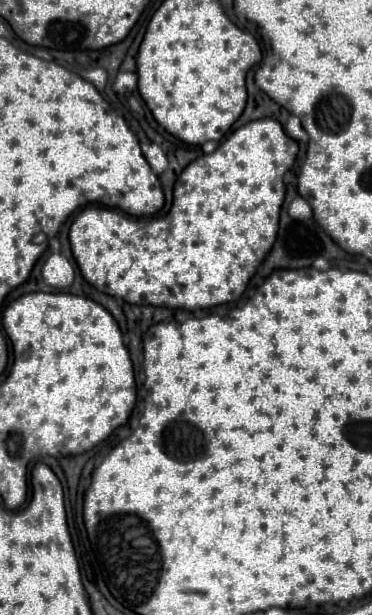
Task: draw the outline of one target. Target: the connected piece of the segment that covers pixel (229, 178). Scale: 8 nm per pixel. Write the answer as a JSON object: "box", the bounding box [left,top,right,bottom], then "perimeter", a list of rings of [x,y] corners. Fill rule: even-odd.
{"box":[70,118,298,310],"perimeter":[[[264,118],[264,120],[254,120],[248,122],[240,128],[236,128],[220,146],[206,156],[196,158],[190,162],[184,172],[178,176],[176,186],[174,186],[174,204],[170,212],[160,218],[131,217],[124,216],[122,212],[114,212],[108,208],[102,208],[98,205],[89,205],[84,207],[75,217],[72,226],[70,226],[70,246],[74,252],[74,258],[78,262],[78,268],[86,282],[90,282],[94,288],[100,292],[106,292],[114,298],[122,298],[128,304],[150,304],[150,306],[166,306],[166,308],[183,308],[184,310],[198,310],[198,308],[212,308],[218,304],[228,304],[228,302],[238,302],[240,296],[244,294],[250,278],[256,274],[258,266],[262,260],[268,256],[272,250],[272,244],[278,234],[278,218],[280,218],[280,206],[284,202],[284,174],[292,168],[294,160],[298,154],[298,144],[286,136],[284,128],[280,122]]]}

